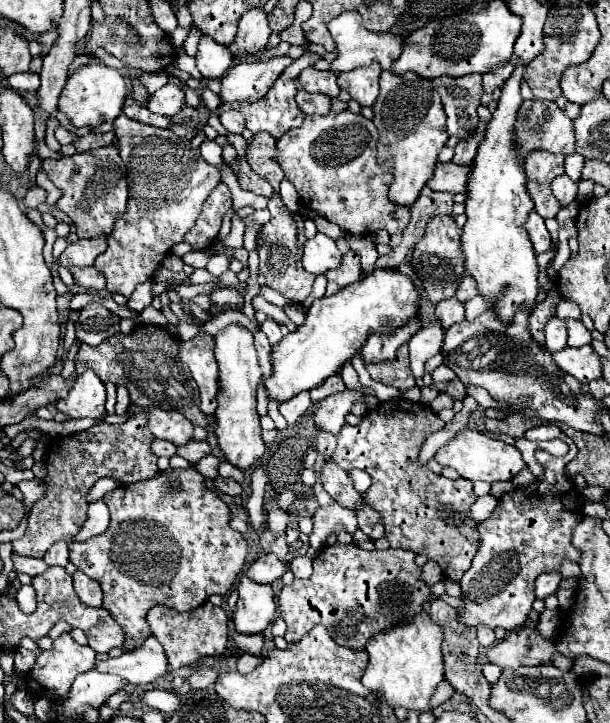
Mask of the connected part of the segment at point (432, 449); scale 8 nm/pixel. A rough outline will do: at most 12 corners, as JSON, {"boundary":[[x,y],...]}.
{"boundary":[[472,397],[464,399],[464,409],[444,425],[430,433],[424,441],[418,463],[428,461],[444,443],[468,423],[478,407]]}

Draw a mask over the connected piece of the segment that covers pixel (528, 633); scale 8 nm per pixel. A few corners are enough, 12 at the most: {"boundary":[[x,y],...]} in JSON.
{"boundary":[[520,627],[488,647],[502,669],[542,665],[556,647],[534,627]]}

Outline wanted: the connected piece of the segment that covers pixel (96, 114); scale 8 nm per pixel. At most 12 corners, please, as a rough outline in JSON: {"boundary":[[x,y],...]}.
{"boundary":[[104,63],[76,69],[58,109],[76,127],[114,121],[126,79]]}

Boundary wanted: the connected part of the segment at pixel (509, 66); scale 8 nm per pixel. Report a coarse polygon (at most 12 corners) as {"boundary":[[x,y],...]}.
{"boundary":[[514,61],[482,75],[484,91],[492,93],[510,77]]}

